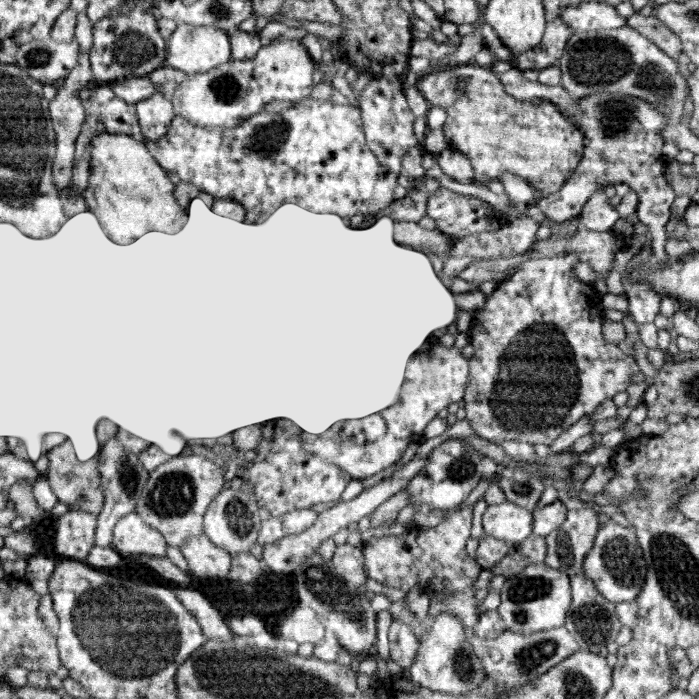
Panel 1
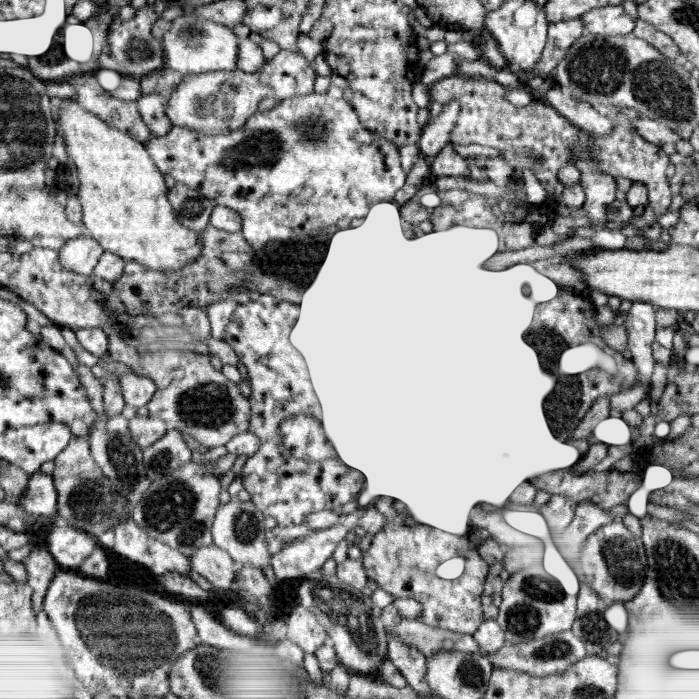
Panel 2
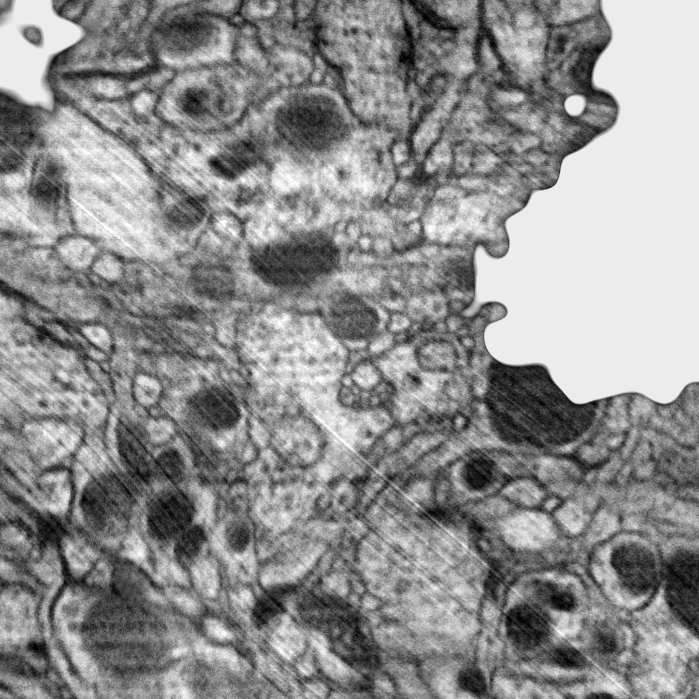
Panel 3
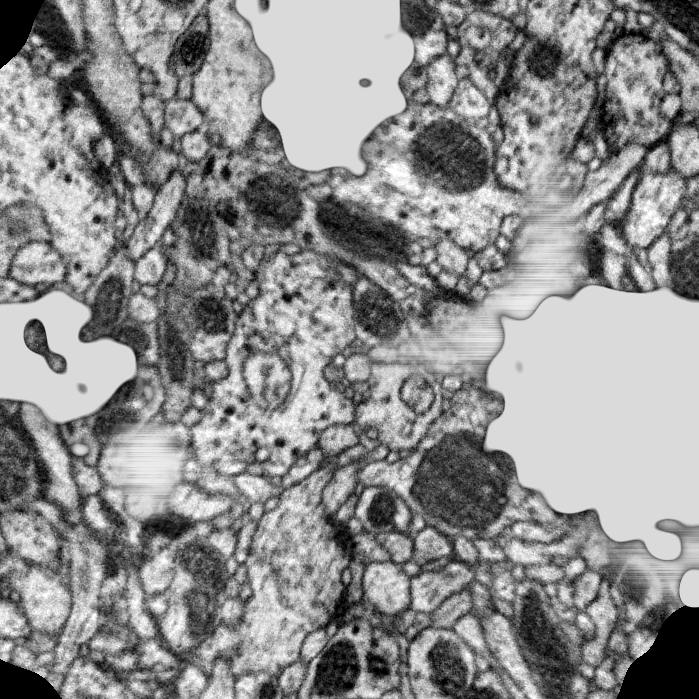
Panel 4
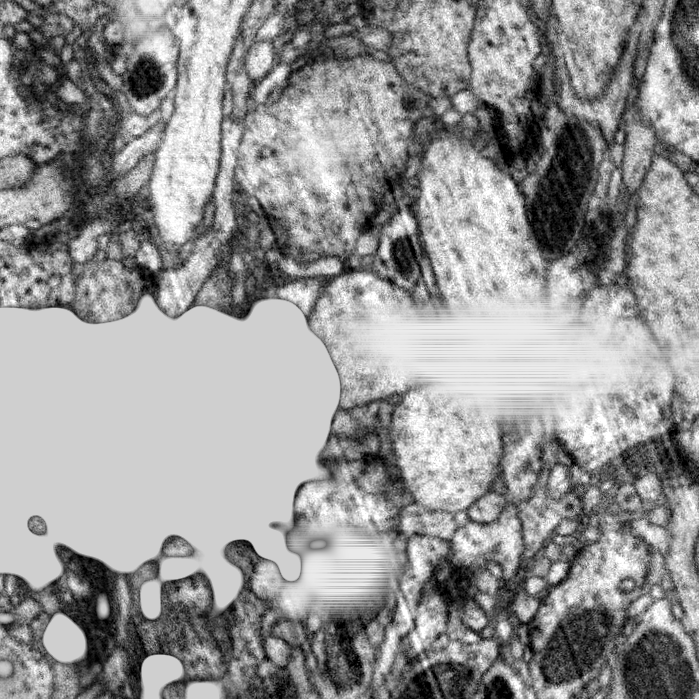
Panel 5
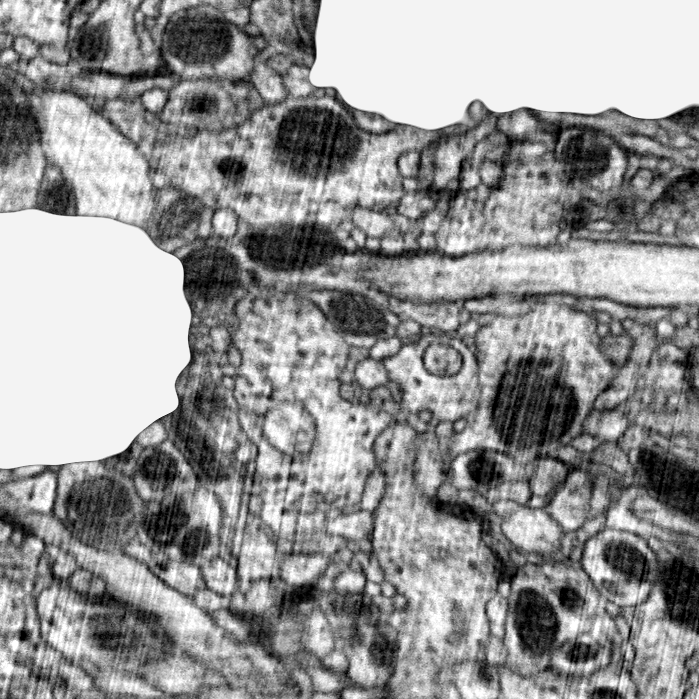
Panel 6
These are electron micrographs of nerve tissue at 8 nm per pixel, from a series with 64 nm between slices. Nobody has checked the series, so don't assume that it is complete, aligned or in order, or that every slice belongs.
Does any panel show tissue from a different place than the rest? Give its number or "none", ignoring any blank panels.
5

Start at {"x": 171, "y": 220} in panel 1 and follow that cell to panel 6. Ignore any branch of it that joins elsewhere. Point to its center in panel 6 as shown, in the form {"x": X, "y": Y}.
{"x": 115, "y": 204}

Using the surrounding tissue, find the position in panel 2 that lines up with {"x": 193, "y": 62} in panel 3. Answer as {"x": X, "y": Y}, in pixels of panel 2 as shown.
{"x": 200, "y": 69}

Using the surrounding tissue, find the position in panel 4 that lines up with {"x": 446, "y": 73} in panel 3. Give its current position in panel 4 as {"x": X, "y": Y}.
{"x": 585, "y": 187}

